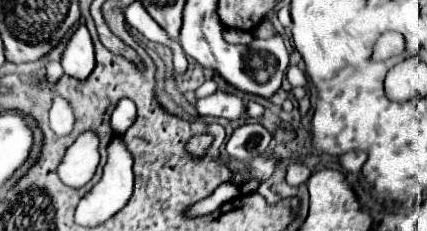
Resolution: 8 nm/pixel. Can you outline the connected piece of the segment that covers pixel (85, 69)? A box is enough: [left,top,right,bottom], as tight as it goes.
[60,24,96,82]

